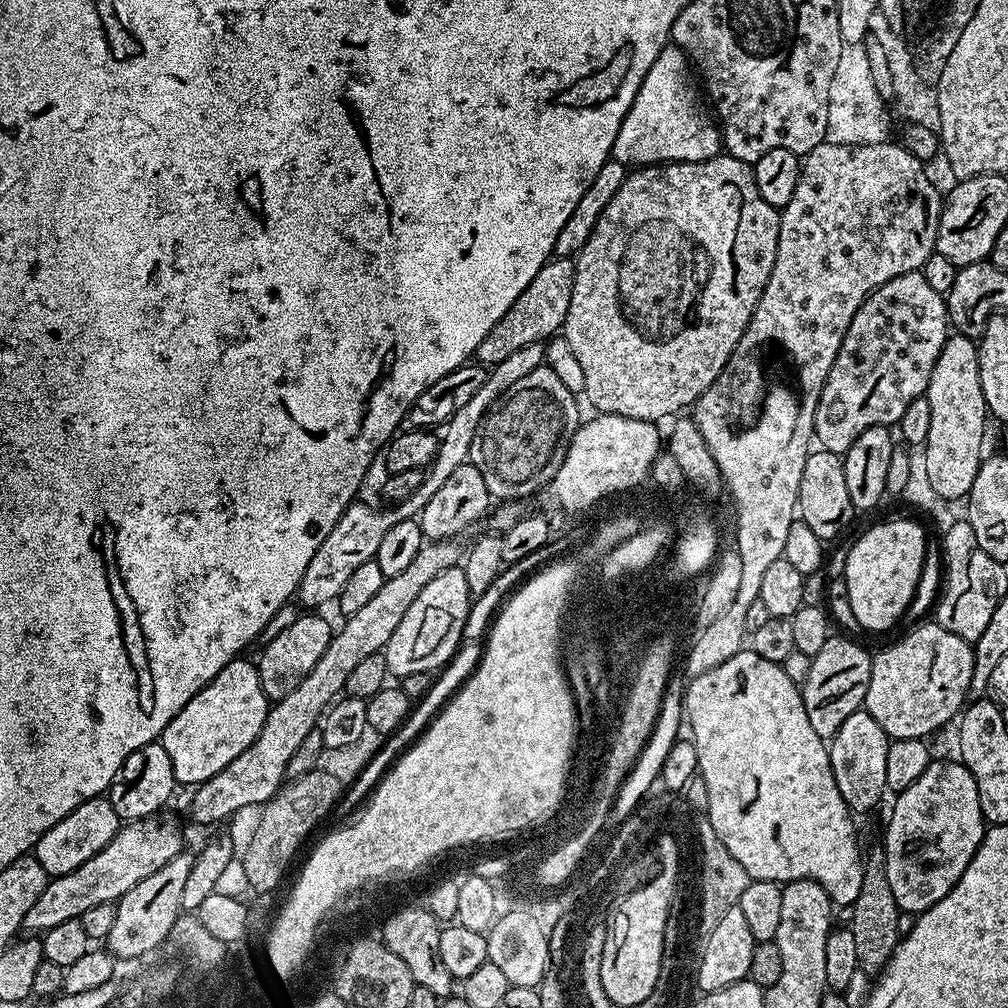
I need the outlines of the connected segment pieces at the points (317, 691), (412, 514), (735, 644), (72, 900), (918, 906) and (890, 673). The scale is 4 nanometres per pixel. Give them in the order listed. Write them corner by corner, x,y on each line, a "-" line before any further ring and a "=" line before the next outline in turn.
455,539
425,542
418,550
418,554
414,554
410,566
406,566
406,570
402,570
402,574
387,577
382,590
378,590
378,594
374,594
372,601
366,606
362,606
362,610
358,610
358,614
347,617
343,621
344,625
338,628
332,641
326,646
326,654
322,654
322,658
318,658
318,662
314,662
314,670
310,670
310,674
306,678
302,678
299,686
290,690
290,694
286,694
286,698
275,701
269,707
266,722
262,726
258,738
254,742
250,742
250,746
246,746
246,750
242,750
242,754
238,754
238,758
234,758
234,762
230,762
230,766
218,770
218,774
214,774
214,778
210,778
205,784
195,785
193,792
196,793
192,796
192,820
194,823
222,823
223,825
242,806
254,803
265,805
279,791
288,776
290,758
294,758
294,750
298,750
299,744
306,739
306,734
317,731
318,721
323,717
326,709
344,692
346,678
350,678
350,670
354,670
354,666
358,666
358,662
362,662
362,658
375,652
383,652
384,647
390,642
390,634
394,634
398,622
402,622
406,610
410,610
410,605
414,603
414,598
418,598
418,594
422,594
422,590
426,590
426,585
434,582
434,578
438,578
438,574
442,574
442,570
455,568
461,563
462,548
460,552
460,548
456,544
459,543
=
530,342
530,346
521,346
514,354
509,354
502,362
498,362
489,371
486,382
482,382
482,387
468,399
459,410
446,422
446,427
442,432
442,439
436,446
436,458
428,465
424,472
424,481
410,494
410,498
401,500
388,506
385,512
379,512
376,508
371,508
368,504
353,502
338,518
334,530
326,534
326,542
318,546
314,558
310,558
310,566
306,566
306,574
302,574
302,582
298,589
298,600
305,609
320,610
323,604
328,604
339,597
342,586
346,586
346,581
350,579
350,574
362,566
362,562
373,559
378,550
378,545
382,543
382,537
394,522
411,520
419,517
420,511
434,498
434,494
450,479
450,474
458,470
458,466
469,463
468,455
470,446
474,442
474,430
478,430
478,422
486,414
486,410
497,400
502,393
510,390
518,378
526,378
530,370
538,370
545,363
545,345
538,342
=
825,142
819,144
814,150
810,150
808,155
803,157
800,166
800,177
798,186
794,186
794,194
790,202
780,212
780,229
778,230
778,250
774,258
774,270
770,270
770,278
762,290
762,298
758,298
758,306
752,312
750,322
722,374
718,374
711,386
697,398
694,405
694,419
698,430
702,432
702,438
706,438
706,446
710,454
714,454
714,462
718,462
720,477
724,479
724,488
726,492
732,495
732,504
736,507
736,541
734,547
738,558
742,558
740,567
740,577
738,578
738,595
734,597
734,602
710,622
710,626
699,629
696,641
688,648
688,670
689,677
701,676
706,674
706,670
714,670
714,666
722,666
734,654
738,654
746,644
746,610
753,602
760,599
762,590
762,577
766,575
766,569
774,562
778,562
784,555
786,546
786,533
790,530
792,521
797,519
798,509
798,486
802,482
802,469
806,467
806,458
810,451
810,445
814,440
814,429
816,426
816,407
820,401
822,390
828,381
830,370
834,366
834,358
838,358
838,350
842,346
842,338
862,302
876,288
881,288
890,278
898,278
907,272
918,272
923,269
924,263
935,253
936,250
936,231
940,221
940,210
942,207
942,192
932,185
930,177
924,173
925,165
907,151
899,143
885,142
882,144
860,144
860,145
840,145
=
157,814
144,820
134,820
125,823
114,838
94,858
90,858
78,870
65,876
49,879
42,894
26,910
23,927
29,928
29,933
43,934
62,922
79,920
90,910
90,906
102,906
119,901
142,878
150,878
154,870
162,870
170,858
174,858
185,847
184,836
180,833
180,824
172,816
=
953,758
953,760
933,759
926,770
926,774
922,774
922,778
918,778
918,782
914,782
914,786
910,786
906,791
899,793
895,797
895,800
896,805
892,808
892,817
888,820
888,829
885,830
884,841
882,841
884,869
886,870
886,878
890,878
890,891
894,894
894,902
898,902
901,913
908,914
908,912
912,912
911,914
919,914
925,912
930,906
934,906
942,898
946,898
948,891
958,882
962,870
966,870
970,858
974,858
978,846
984,840
986,821
980,809
980,803
978,802
978,786
974,782
970,770
956,758
=
929,622
914,629
897,644
873,655
863,711
868,712
892,740
928,738
943,724
952,719
953,723
969,699
968,687
974,674
972,649
969,641
958,638
958,634
950,634
950,630
938,623

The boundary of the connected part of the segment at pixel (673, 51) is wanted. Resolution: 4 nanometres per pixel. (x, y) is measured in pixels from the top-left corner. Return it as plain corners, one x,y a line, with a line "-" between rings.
671,42
665,44
658,54
658,58
654,58
650,70
646,70
646,78
642,78
642,86
618,130
618,138
614,138
611,159
625,166
651,166
669,162
678,164
702,162
721,155
721,129
718,127
717,121
710,115
706,104
706,109
704,109
703,103
705,104
705,101
702,99
701,89
694,79
694,72
690,67
688,57
675,44

